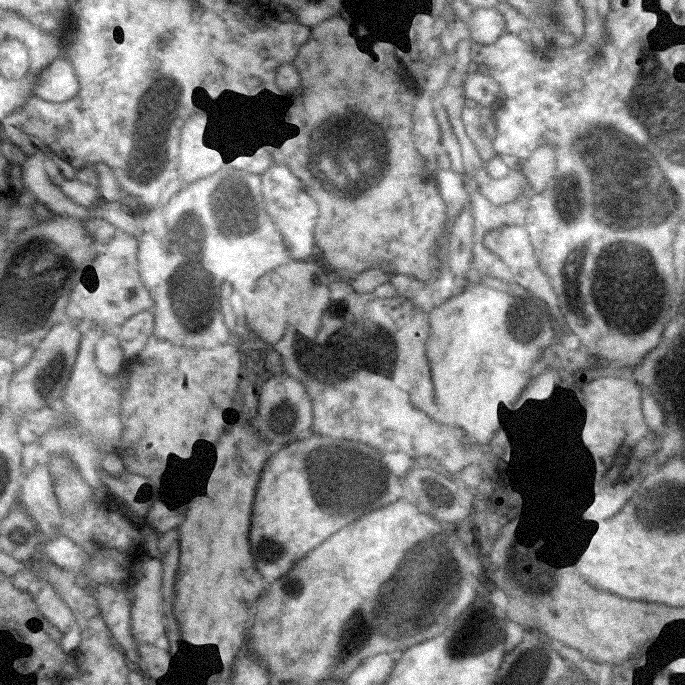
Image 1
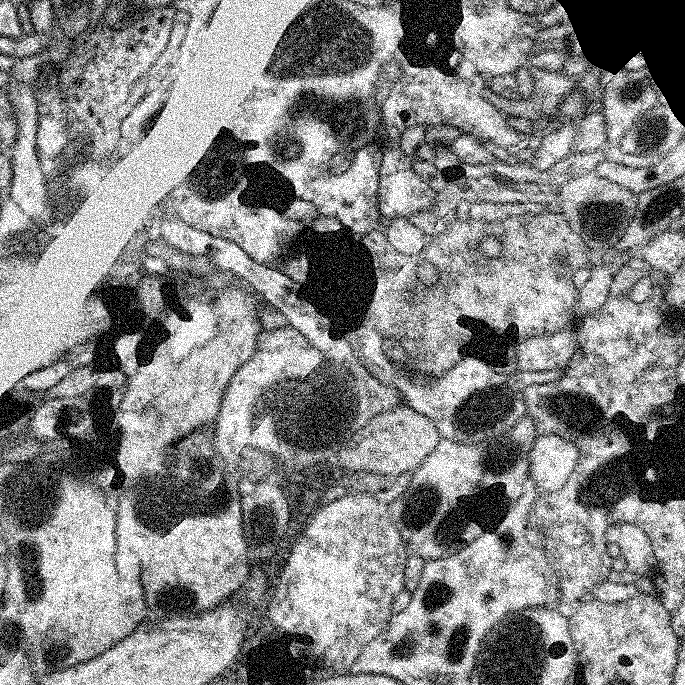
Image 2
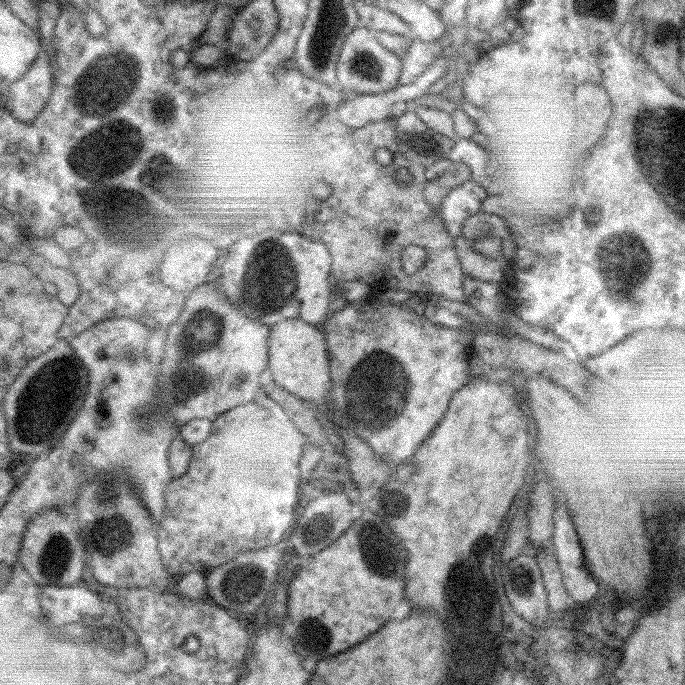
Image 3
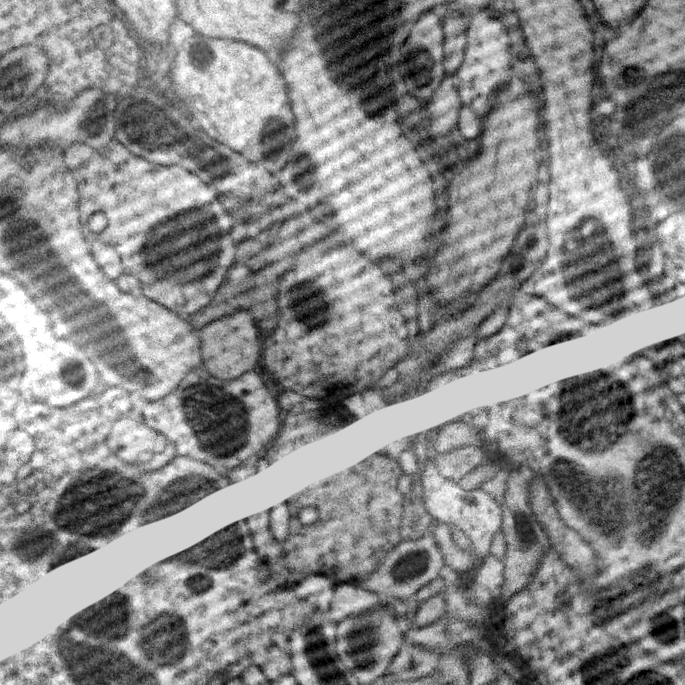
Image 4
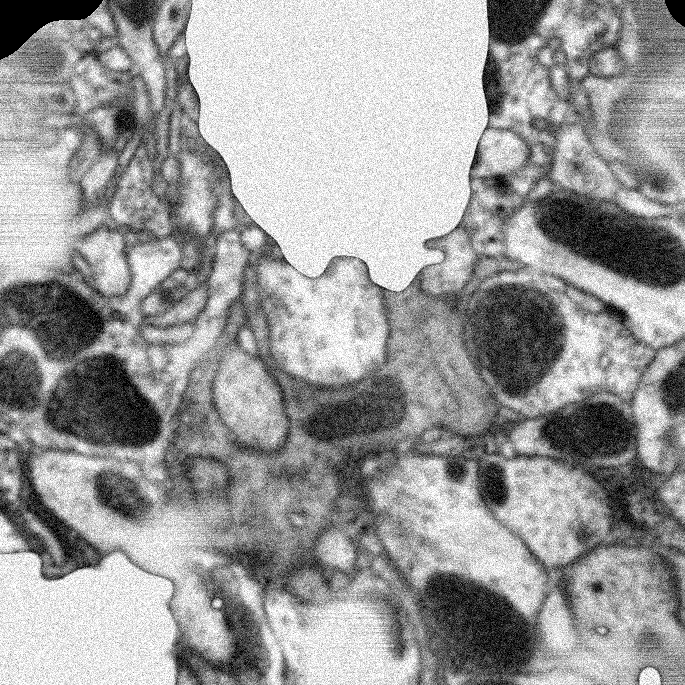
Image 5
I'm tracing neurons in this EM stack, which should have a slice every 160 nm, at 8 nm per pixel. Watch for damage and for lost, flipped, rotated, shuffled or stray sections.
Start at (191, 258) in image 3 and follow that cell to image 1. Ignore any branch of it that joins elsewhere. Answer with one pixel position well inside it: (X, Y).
(200, 154)

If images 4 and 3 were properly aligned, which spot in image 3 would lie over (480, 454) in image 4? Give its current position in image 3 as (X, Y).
(506, 240)

